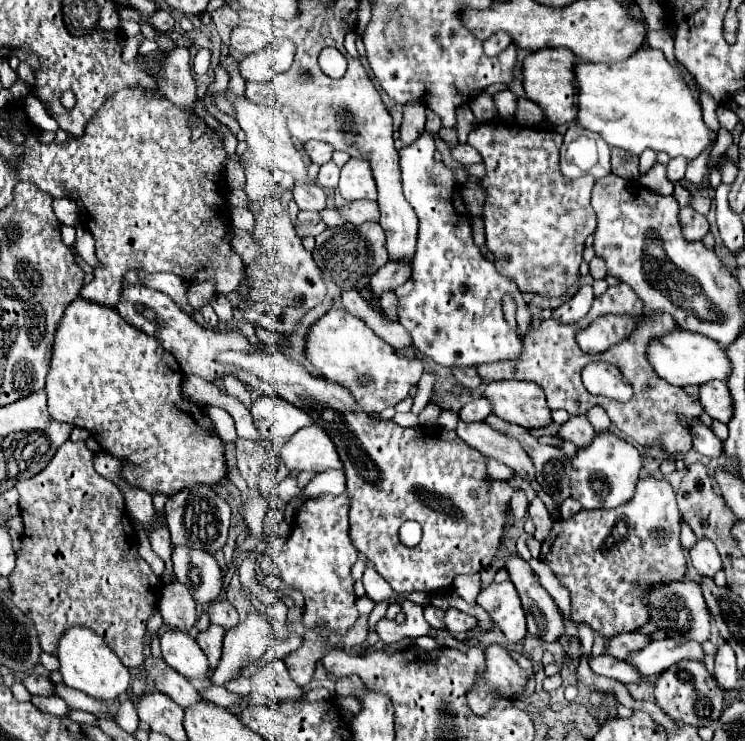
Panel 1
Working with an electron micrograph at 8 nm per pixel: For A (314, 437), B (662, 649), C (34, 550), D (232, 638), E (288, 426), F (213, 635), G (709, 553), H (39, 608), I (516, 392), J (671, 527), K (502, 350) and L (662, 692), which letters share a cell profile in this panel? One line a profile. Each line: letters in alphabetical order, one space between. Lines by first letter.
A
B
C H
D
E
F
G
I
J
K
L

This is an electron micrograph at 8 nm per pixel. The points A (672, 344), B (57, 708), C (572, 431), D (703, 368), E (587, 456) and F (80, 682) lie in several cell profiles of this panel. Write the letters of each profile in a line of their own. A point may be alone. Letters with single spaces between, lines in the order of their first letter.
A D
B
C
E
F

